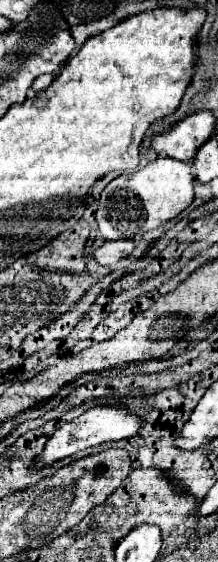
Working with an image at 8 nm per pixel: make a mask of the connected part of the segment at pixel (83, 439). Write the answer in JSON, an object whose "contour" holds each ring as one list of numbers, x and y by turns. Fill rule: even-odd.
{"contour":[[96,406,90,408,88,412,84,412,82,416,78,416,76,420,62,424,60,428,54,430,54,434,48,438,44,450,34,458,34,470,42,470,52,466,54,462,74,456,86,448,104,444,104,442,114,442,114,440,122,440,122,438,132,438,136,432,140,430,140,418,124,408,116,408,116,406]]}

